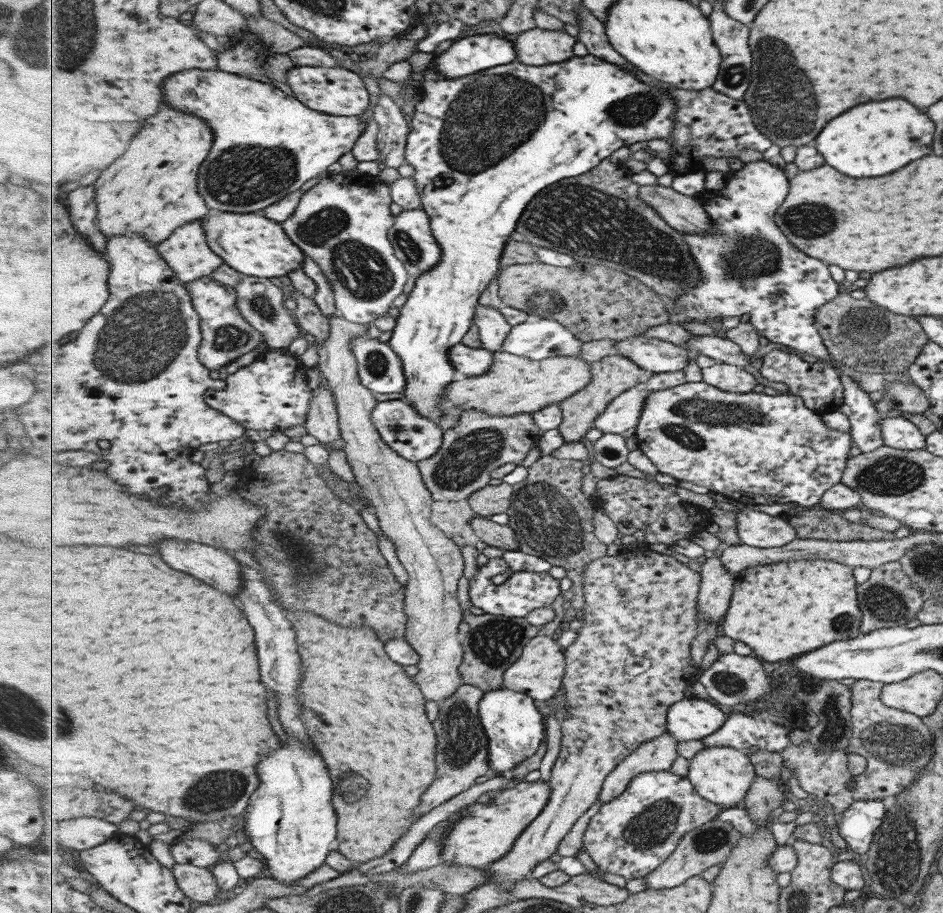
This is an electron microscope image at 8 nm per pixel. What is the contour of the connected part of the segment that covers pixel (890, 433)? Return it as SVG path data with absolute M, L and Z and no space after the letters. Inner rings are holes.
M905 415L893 418L882 418L877 420L881 429L883 444L889 448L899 450L923 450L925 436L912 422L906 419Z

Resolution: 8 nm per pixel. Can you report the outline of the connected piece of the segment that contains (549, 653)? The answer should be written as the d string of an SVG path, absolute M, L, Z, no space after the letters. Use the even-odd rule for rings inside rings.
M540 634L525 646L521 658L505 672L502 686L527 693L543 706L555 698L557 692L563 691L565 668L565 648L557 644L557 639L553 640L550 636Z

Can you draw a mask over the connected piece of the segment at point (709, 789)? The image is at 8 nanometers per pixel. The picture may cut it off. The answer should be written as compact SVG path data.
M708 747L690 761L687 778L692 780L695 789L703 798L723 808L733 809L743 806L758 775L745 751L728 747Z

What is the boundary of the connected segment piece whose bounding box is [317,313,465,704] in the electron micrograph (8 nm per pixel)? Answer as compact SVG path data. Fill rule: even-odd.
M339 313L333 315L330 318L330 336L317 350L317 366L335 396L347 462L361 493L369 498L382 532L396 547L396 554L409 575L405 599L409 615L406 640L421 655L421 662L417 664L419 674L414 680L421 687L425 699L440 704L455 696L464 684L460 673L464 646L459 633L459 626L463 624L459 582L465 570L465 558L461 547L431 522L435 499L425 484L418 462L410 461L393 450L373 424L373 409L378 402L369 387L361 382L359 361L351 345L354 339L367 337L369 327L350 322Z

